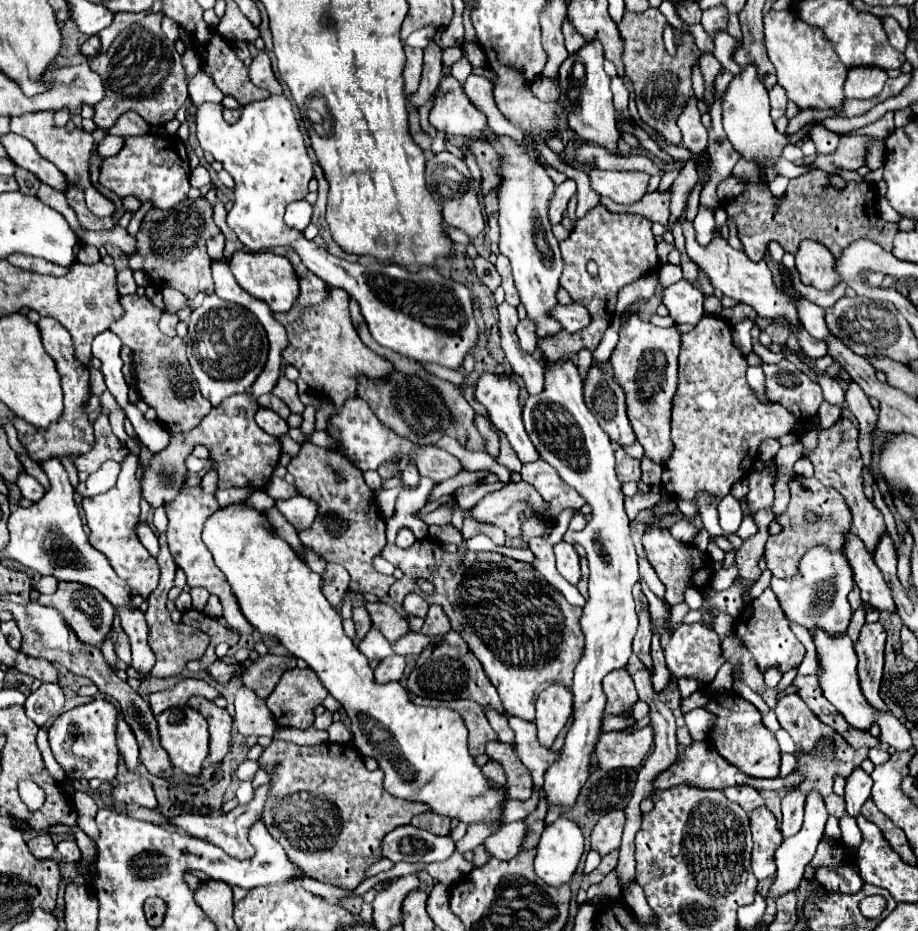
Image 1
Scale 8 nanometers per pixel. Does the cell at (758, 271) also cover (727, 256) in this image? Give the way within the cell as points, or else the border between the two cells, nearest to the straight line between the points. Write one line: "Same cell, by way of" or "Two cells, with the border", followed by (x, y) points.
Same cell, by way of (742, 267)

